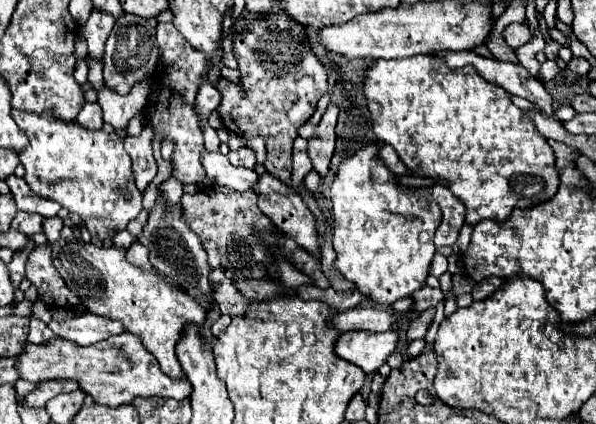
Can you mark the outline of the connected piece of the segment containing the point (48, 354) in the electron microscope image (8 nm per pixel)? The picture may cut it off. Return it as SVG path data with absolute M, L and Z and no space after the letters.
M131 333L111 335L99 343L81 347L69 339L49 339L47 343L25 343L21 355L17 359L17 373L21 379L29 383L43 383L51 379L69 379L79 385L85 393L89 393L95 403L105 407L119 407L131 403L135 397L173 397L185 399L191 393L191 383L187 379L169 379L157 359L145 351L141 341Z

